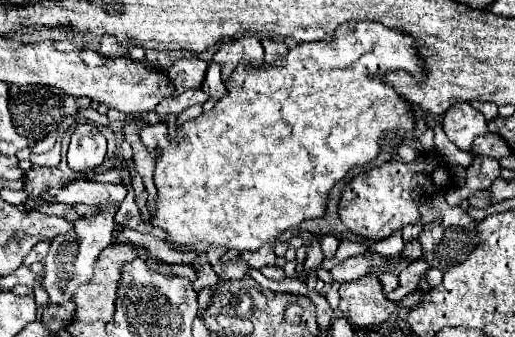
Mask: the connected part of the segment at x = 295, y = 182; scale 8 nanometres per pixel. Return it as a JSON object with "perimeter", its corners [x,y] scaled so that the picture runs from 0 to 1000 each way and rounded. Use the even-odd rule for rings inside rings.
{"perimeter":[[[713,62],[666,68],[666,122],[658,122],[654,139],[647,139],[635,122],[604,122],[604,128],[581,128],[573,145],[561,145],[557,163],[550,163],[530,193],[511,187],[503,199],[491,199],[491,193],[464,187],[464,199],[456,205],[456,217],[441,240],[445,276],[433,294],[425,294],[410,329],[398,329],[386,347],[367,353],[355,371],[348,371],[344,377],[344,418],[332,418],[324,395],[313,407],[313,365],[305,365],[297,377],[282,371],[274,383],[270,401],[274,401],[278,430],[289,442],[289,454],[297,454],[301,436],[313,448],[313,460],[301,472],[297,531],[301,531],[301,555],[305,555],[305,591],[301,591],[301,632],[289,638],[289,662],[301,668],[301,674],[320,680],[324,685],[324,709],[332,721],[340,721],[340,727],[367,733],[367,727],[398,721],[398,727],[429,727],[429,733],[441,733],[441,739],[464,739],[464,745],[499,745],[507,727],[538,709],[550,685],[557,685],[565,674],[577,674],[584,656],[627,644],[639,561],[654,537],[662,537],[682,496],[709,490],[709,484],[724,478],[740,448],[736,412],[751,389],[794,389],[794,383],[806,377],[802,329],[794,323],[790,300],[779,294],[775,276],[763,258],[751,258],[736,234],[736,223],[744,223],[751,211],[771,211],[771,205],[794,211],[806,228],[814,228],[821,217],[814,157],[802,139],[802,116],[783,104],[783,98],[775,98],[775,92],[751,86],[740,68],[713,68]]]}

